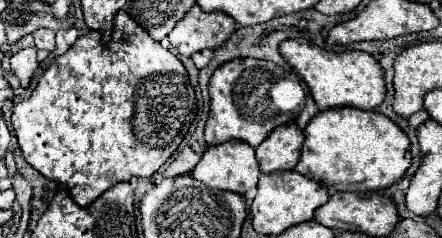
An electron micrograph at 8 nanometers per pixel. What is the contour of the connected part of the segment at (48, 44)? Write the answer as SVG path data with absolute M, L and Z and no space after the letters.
M39 28L35 34L33 34L33 40L35 40L35 46L39 50L55 50L55 32L53 30L47 30L47 28Z

